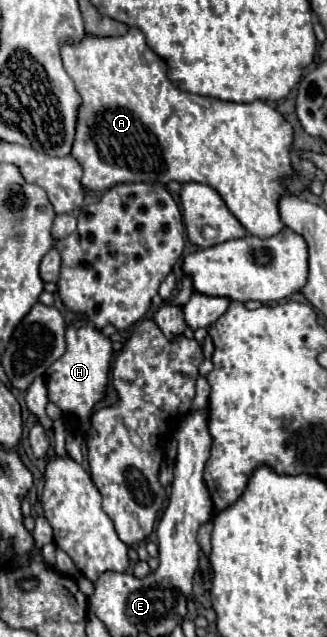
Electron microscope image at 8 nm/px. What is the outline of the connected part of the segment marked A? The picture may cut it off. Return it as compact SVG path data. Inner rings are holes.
M128 28L124 36L112 38L86 34L80 42L64 42L60 56L82 96L72 156L84 168L82 184L86 188L108 190L122 182L200 182L220 192L222 200L248 234L268 238L284 228L278 214L278 200L286 192L280 186L280 178L290 174L292 126L282 114L262 100L236 104L182 92L170 82L168 64L154 54L138 28Z

